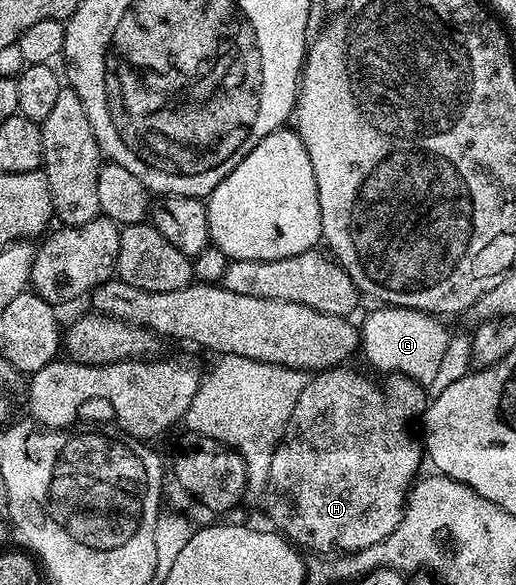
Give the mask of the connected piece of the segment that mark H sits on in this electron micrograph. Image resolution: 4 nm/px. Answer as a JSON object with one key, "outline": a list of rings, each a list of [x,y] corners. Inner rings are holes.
{"outline":[[[346,369],[323,370],[315,373],[307,381],[304,392],[300,392],[300,400],[296,400],[296,408],[292,412],[289,424],[286,425],[286,433],[282,435],[281,442],[274,450],[270,481],[266,483],[266,494],[269,495],[269,498],[271,497],[270,503],[266,506],[266,514],[274,521],[273,529],[293,543],[295,547],[301,548],[303,551],[314,550],[310,552],[318,556],[330,556],[335,552],[353,554],[355,550],[372,548],[372,544],[380,544],[388,536],[392,536],[396,524],[400,524],[402,519],[402,508],[406,504],[406,495],[410,493],[419,477],[418,465],[424,462],[423,447],[420,445],[419,439],[418,442],[414,439],[410,425],[413,424],[414,418],[421,419],[425,415],[428,405],[427,391],[408,377],[390,376],[387,377],[387,382],[381,386],[380,383],[373,382],[372,379],[365,378],[364,375],[357,374],[354,370]]]}

